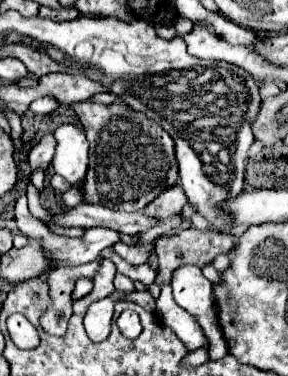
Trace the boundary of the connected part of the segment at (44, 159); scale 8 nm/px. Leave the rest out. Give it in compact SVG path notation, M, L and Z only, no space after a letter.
M46 135L28 155L28 165L30 165L30 171L26 173L26 179L30 183L30 175L36 171L36 169L48 169L50 161L52 161L52 155L54 155L54 147L56 147L56 139L54 135Z

